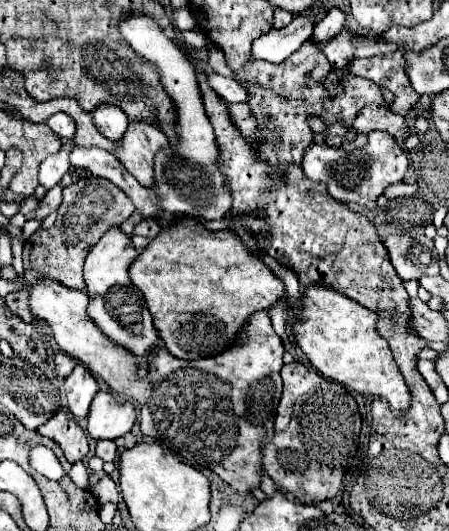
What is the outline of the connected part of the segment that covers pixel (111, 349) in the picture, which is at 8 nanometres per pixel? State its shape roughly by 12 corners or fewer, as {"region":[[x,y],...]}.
{"region":[[44,278],[30,310],[140,406],[142,434],[238,494],[260,488],[284,354],[268,312],[234,346],[138,358]]}

